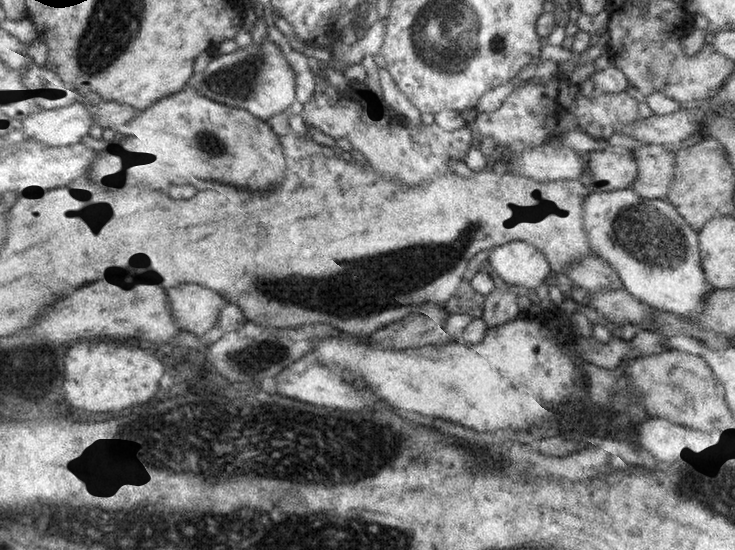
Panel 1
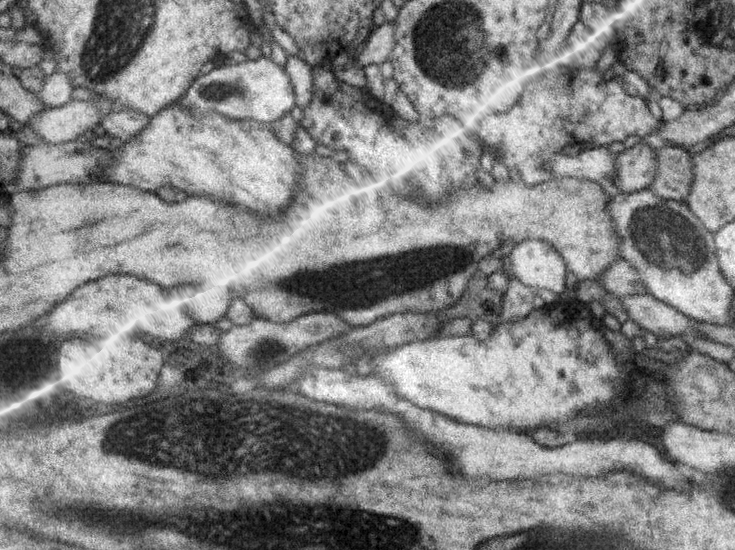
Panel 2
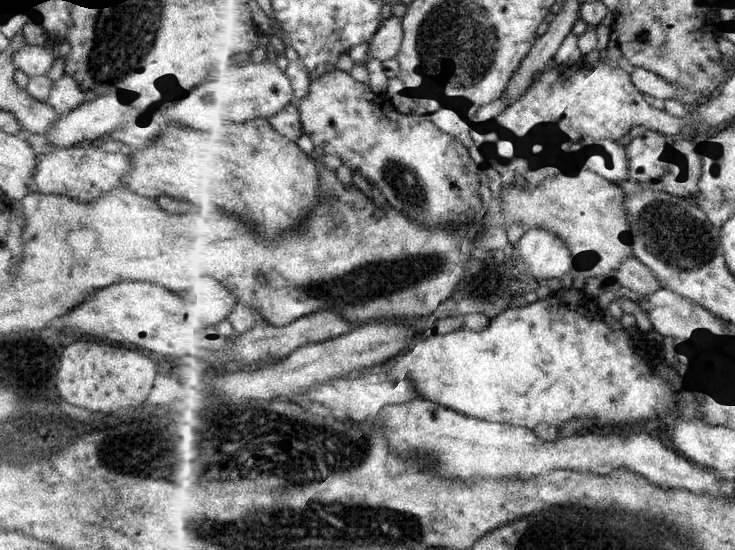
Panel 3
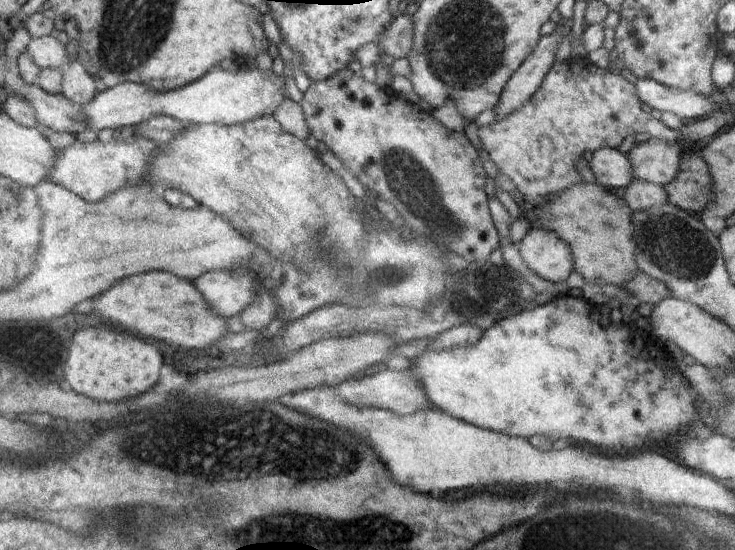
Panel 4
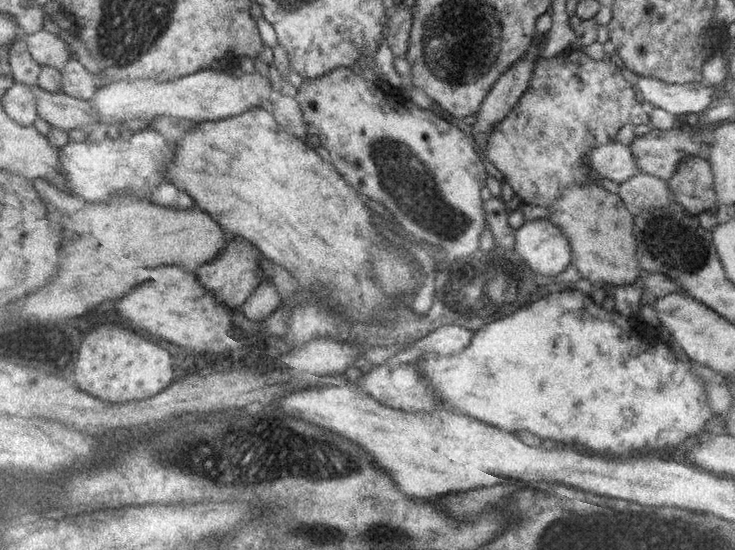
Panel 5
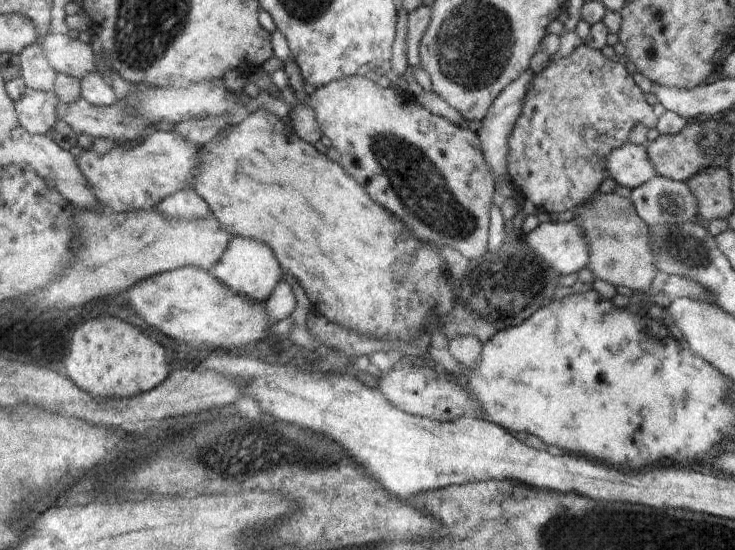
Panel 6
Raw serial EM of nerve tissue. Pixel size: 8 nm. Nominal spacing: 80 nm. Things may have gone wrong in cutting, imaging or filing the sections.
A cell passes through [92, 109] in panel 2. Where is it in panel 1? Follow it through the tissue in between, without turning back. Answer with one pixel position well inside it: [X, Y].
[65, 127]

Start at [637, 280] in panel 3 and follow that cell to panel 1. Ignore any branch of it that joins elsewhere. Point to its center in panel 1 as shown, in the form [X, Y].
[593, 274]

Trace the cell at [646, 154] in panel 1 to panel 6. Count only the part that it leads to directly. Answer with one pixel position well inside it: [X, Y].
[713, 188]

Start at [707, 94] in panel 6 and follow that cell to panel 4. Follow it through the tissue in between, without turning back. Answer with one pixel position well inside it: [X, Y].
[689, 106]

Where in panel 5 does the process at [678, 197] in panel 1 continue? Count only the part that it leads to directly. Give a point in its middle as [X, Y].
[734, 153]

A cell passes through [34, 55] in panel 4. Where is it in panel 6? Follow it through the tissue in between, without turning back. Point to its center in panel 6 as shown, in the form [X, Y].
[73, 57]

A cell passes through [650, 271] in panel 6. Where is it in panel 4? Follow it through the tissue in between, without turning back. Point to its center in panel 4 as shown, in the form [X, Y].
[600, 227]

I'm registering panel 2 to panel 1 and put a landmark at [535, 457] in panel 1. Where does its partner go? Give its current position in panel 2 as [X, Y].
[533, 450]

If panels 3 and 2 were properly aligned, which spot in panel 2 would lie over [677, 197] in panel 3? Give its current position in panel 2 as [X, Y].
[678, 203]

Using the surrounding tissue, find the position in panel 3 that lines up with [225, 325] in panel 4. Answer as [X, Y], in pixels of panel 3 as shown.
[221, 326]

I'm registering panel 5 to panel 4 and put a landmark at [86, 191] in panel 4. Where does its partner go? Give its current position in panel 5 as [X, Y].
[77, 187]

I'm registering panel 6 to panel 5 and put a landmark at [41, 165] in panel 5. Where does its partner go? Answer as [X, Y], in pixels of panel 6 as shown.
[50, 169]

